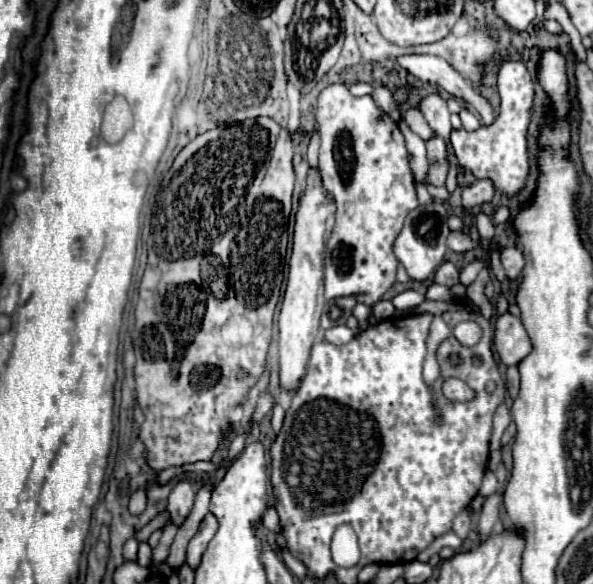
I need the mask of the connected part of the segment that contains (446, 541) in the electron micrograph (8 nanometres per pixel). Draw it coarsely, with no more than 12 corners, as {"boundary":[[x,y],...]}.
{"boundary":[[453,531],[437,537],[417,560],[426,563],[441,547],[457,549],[461,541]]}

